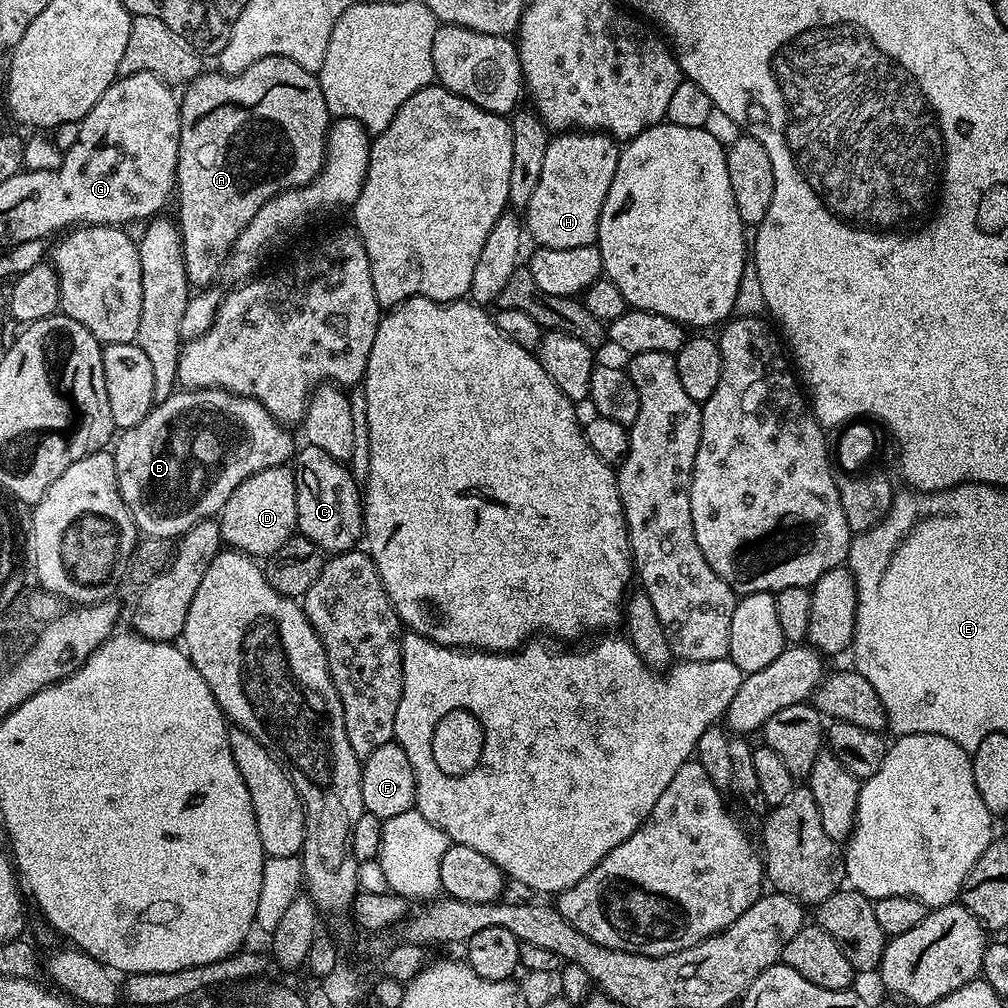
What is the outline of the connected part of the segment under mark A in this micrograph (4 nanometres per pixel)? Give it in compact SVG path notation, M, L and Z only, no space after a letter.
M267 56L244 70L237 76L226 76L219 70L205 71L196 77L183 89L179 97L180 102L180 145L178 146L178 162L176 163L176 187L174 189L174 204L180 207L178 223L180 225L180 237L184 243L184 265L188 275L188 283L193 289L201 290L215 285L216 275L225 271L228 256L232 253L235 240L242 230L246 230L251 219L257 214L264 203L270 202L280 192L290 191L292 188L304 188L323 170L325 156L327 154L328 132L330 127L330 113L326 106L326 98L322 94L317 73L308 72L298 62L281 56Z

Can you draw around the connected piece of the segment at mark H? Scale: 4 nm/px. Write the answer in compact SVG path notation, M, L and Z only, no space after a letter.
M569 130L553 135L546 146L546 159L542 165L542 174L538 177L538 186L530 198L526 209L526 232L533 236L541 248L570 250L574 246L586 246L596 243L598 218L602 214L602 202L610 194L610 182L614 182L614 170L622 148L613 137L603 132L591 130Z

